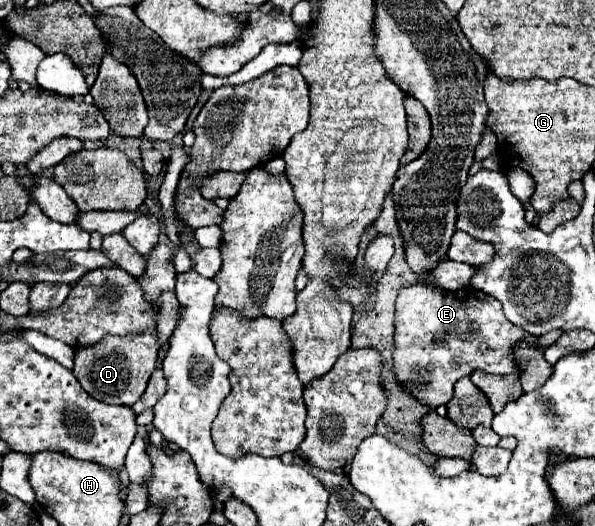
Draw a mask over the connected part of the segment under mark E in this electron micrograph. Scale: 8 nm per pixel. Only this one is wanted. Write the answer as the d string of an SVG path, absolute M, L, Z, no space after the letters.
M424 283L402 287L396 299L394 319L394 375L404 391L412 393L428 407L446 405L452 399L454 383L476 369L496 375L518 373L512 357L512 341L526 339L540 343L544 349L560 337L560 331L550 331L540 339L526 333L522 327L512 325L502 305L474 287L460 289L458 293L444 293L426 287Z

